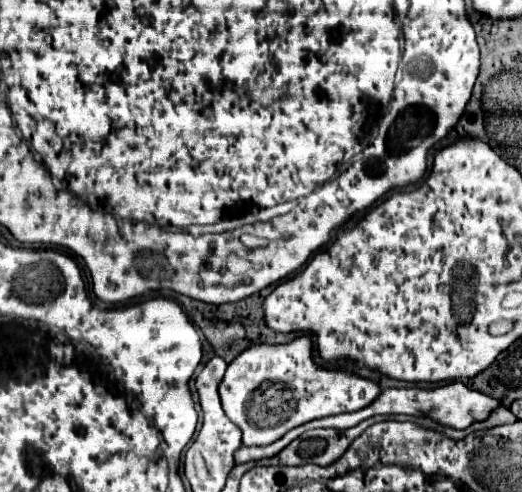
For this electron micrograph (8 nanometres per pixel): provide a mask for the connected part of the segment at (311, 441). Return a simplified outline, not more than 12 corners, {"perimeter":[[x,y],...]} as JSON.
{"perimeter":[[378,415],[352,429],[314,429],[294,439],[282,465],[332,465],[370,425],[409,415]]}

